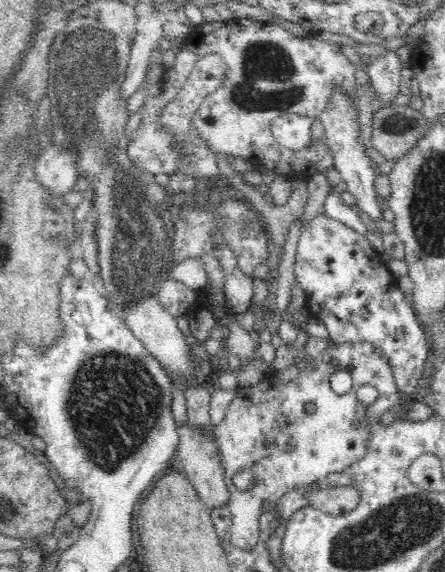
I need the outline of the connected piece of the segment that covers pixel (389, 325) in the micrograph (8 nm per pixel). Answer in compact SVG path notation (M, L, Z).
M324 213L311 220L299 236L296 260L294 283L305 289L305 304L309 307L310 317L319 318L326 325L332 345L367 341L379 346L390 362L397 389L413 396L423 378L423 366L429 356L428 333L416 318L412 305L405 301L404 292L399 289L397 279L389 270L382 253L371 247L365 235L358 234Z

